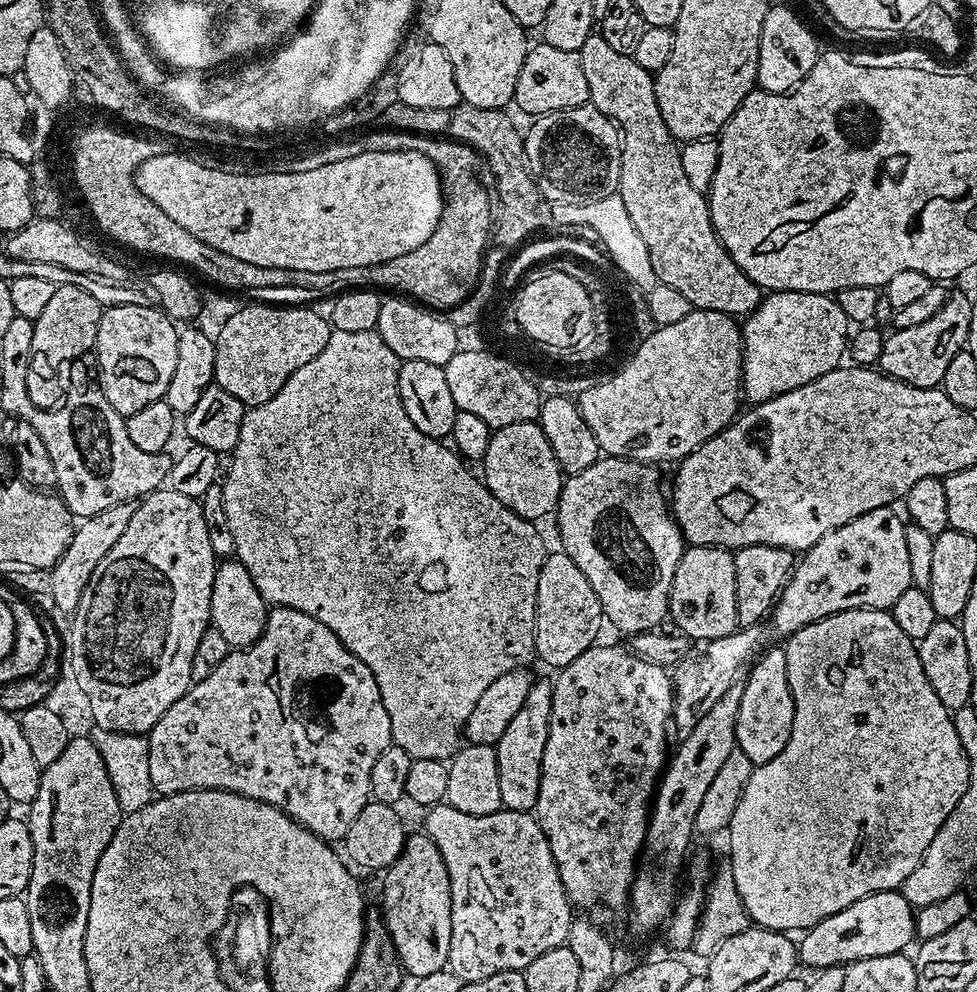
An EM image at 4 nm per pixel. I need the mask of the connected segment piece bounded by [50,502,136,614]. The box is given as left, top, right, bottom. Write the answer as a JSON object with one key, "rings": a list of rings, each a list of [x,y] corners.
{"rings":[[[132,502],[110,506],[110,510],[102,510],[102,514],[83,517],[73,527],[70,546],[66,546],[62,558],[50,569],[50,593],[52,592],[52,600],[58,611],[65,614],[76,611],[94,570],[98,570],[98,562],[102,562],[102,558],[106,558],[106,554],[114,550],[114,542],[122,538],[130,518],[134,518],[135,509],[136,504]]]}

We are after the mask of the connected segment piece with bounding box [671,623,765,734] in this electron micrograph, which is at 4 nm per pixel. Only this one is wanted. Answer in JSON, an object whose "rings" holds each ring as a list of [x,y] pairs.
{"rings":[[[763,623],[750,624],[730,633],[726,638],[701,640],[689,649],[687,655],[679,657],[679,663],[671,673],[672,724],[675,731],[677,728],[680,734],[686,734],[694,730],[699,720],[710,714],[714,702],[718,702],[718,698],[722,698],[722,694],[726,694],[726,690],[737,683],[745,665],[765,647],[764,628]]]}

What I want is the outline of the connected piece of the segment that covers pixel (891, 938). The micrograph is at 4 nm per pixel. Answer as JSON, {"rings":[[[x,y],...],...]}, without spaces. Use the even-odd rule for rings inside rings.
{"rings":[[[899,890],[871,892],[866,898],[858,898],[858,902],[846,906],[846,910],[838,910],[838,914],[830,914],[830,918],[822,918],[822,922],[807,929],[798,940],[798,960],[811,970],[835,964],[847,966],[862,958],[904,952],[915,935],[916,913]]]}

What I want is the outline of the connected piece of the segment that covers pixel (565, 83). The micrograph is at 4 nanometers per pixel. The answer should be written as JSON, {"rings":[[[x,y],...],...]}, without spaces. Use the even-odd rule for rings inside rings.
{"rings":[[[549,44],[529,47],[518,74],[518,86],[514,97],[517,109],[525,111],[532,118],[545,116],[554,110],[566,110],[589,103],[586,74],[582,74],[582,62],[577,53],[557,50]]]}

